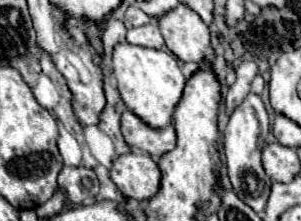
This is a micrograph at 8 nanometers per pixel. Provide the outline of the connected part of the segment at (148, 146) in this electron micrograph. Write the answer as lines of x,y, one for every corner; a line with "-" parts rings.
129,109
121,117
121,131
123,131
125,141
131,147
143,149
151,157
161,157
163,153
175,147
175,127
173,125
167,125
165,129
153,129

